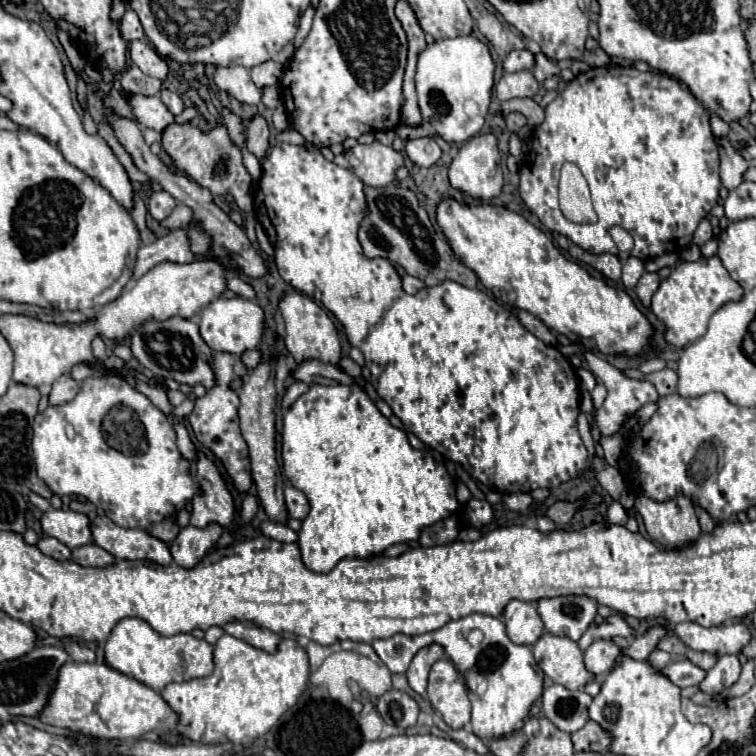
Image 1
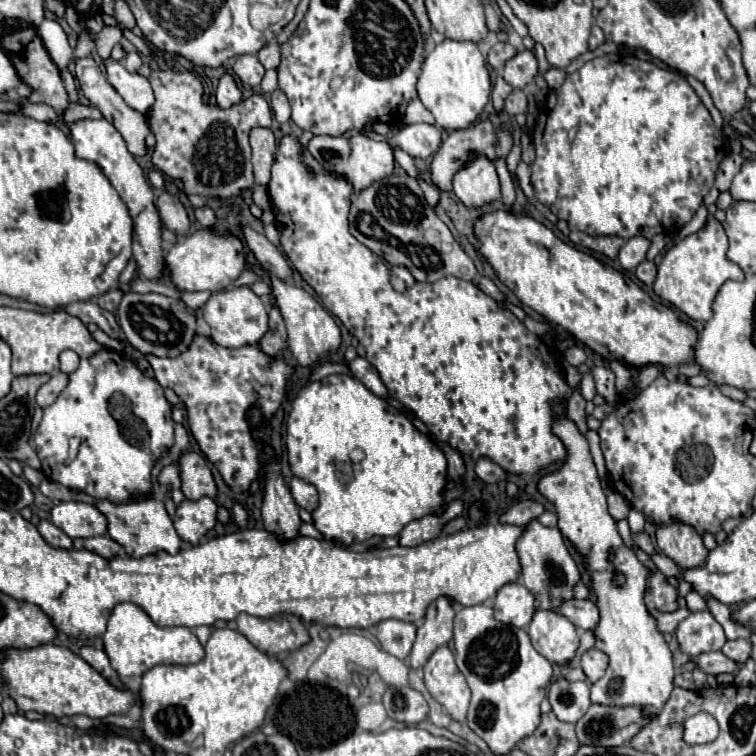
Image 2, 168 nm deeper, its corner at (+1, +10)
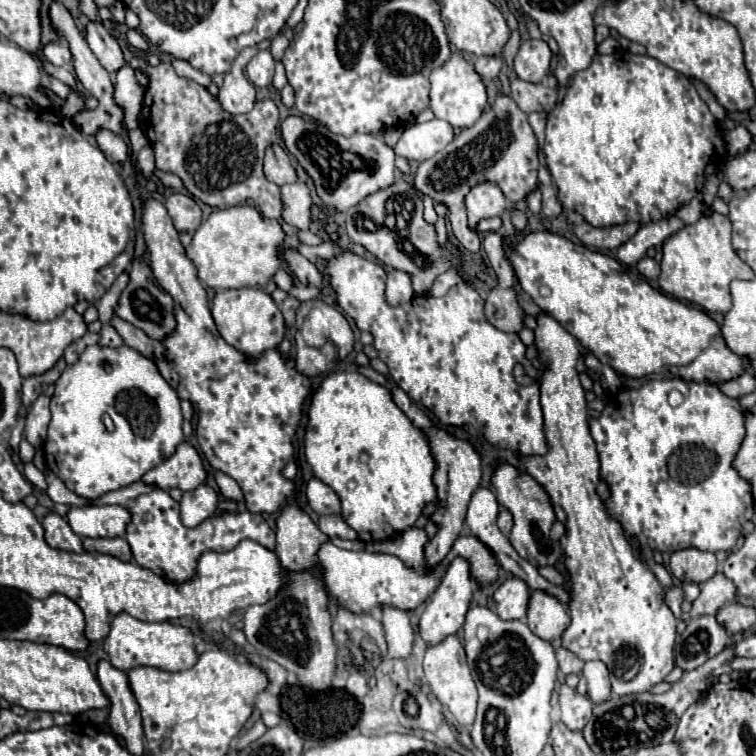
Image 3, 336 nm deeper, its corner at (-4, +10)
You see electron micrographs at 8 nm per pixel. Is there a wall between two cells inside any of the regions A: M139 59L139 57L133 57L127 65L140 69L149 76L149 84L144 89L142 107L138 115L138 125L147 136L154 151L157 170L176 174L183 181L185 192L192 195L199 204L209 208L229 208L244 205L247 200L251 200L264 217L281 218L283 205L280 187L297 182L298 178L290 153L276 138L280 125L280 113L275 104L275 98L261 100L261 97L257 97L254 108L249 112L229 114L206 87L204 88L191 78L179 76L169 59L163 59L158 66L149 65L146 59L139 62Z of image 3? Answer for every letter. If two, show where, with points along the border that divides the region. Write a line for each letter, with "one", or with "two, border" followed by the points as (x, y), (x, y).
A: two, border (276, 141), (264, 150), (262, 172), (266, 179), (280, 186)

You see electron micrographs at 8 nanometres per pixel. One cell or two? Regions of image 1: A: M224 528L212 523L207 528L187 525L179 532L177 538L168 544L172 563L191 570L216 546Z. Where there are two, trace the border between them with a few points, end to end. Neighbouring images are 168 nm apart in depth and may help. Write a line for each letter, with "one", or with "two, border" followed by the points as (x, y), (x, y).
A: one

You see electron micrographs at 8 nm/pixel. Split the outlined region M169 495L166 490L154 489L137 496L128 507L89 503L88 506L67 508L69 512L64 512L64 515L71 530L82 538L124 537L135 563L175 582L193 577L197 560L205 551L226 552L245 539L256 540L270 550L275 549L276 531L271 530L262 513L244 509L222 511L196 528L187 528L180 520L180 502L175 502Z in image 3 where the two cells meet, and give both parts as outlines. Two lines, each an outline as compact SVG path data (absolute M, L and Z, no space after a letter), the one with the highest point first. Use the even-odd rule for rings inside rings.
M154 489L141 494L128 505L131 520L127 523L125 540L131 548L132 559L139 566L149 568L165 578L183 582L193 577L197 560L205 551L226 552L241 540L256 540L261 545L275 549L276 531L271 530L262 513L240 509L236 512L222 511L205 520L196 528L187 528L180 520L180 502L169 496L168 491Z
M118 505L72 506L64 512L71 530L84 538L124 537L131 520L128 507Z

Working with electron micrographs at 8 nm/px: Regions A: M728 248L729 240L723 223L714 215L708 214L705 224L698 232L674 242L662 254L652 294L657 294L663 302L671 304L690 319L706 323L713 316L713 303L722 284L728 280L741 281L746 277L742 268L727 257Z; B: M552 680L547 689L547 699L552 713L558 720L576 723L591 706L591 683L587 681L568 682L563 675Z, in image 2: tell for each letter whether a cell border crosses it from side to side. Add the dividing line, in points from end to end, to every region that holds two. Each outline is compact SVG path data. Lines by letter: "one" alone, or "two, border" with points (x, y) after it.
A: one
B: one

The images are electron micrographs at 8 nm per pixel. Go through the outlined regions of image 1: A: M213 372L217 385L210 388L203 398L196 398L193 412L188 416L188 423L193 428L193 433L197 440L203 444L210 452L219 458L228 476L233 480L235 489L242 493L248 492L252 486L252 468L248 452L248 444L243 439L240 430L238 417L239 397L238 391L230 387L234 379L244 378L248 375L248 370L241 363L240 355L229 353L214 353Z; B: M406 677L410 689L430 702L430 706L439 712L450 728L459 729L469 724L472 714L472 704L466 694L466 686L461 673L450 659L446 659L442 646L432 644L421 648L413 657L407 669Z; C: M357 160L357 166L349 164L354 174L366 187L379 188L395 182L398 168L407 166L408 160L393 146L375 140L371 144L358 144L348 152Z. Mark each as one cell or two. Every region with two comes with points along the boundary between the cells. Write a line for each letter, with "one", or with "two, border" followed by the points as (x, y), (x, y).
A: one
B: two, border (444, 657), (439, 659), (428, 672), (425, 697)
C: one

